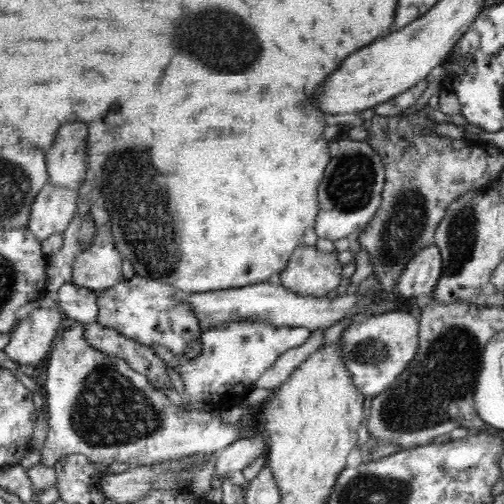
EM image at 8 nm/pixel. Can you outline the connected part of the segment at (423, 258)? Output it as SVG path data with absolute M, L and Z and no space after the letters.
M428 246L422 248L404 268L398 284L396 296L418 298L430 296L442 278L442 252L440 248Z

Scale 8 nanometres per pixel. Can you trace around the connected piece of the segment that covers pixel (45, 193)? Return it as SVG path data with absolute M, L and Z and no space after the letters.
M46 184L30 204L28 228L40 242L56 232L64 234L68 230L68 224L78 214L78 202L78 190Z

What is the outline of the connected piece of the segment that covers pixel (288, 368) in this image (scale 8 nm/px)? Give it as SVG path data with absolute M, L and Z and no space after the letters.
M314 330L310 340L306 344L302 344L300 348L288 350L286 354L282 354L282 358L278 358L278 362L260 374L260 378L254 382L254 388L262 388L262 390L270 390L274 394L274 390L278 390L284 382L288 382L288 378L312 356L318 352L318 348L324 342L324 332L326 330Z

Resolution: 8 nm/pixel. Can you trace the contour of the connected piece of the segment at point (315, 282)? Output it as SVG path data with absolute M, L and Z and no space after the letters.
M302 246L290 256L286 272L276 276L276 282L284 284L296 294L314 296L334 296L342 280L344 262L338 260L340 254L322 252L316 246Z

